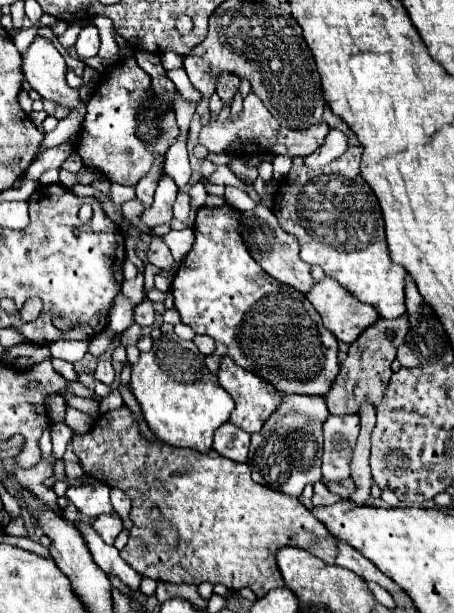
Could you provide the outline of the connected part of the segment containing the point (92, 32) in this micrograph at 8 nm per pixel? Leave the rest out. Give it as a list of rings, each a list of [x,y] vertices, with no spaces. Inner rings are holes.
[[[93,23],[85,25],[83,31],[79,33],[75,51],[77,51],[77,55],[79,55],[81,61],[97,55],[97,51],[99,51],[99,33],[97,33],[97,27]]]

